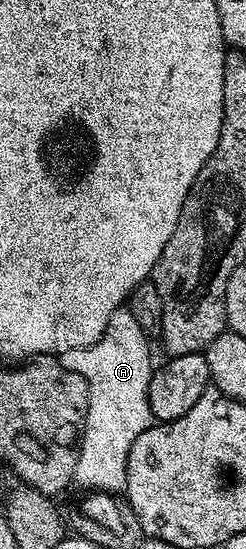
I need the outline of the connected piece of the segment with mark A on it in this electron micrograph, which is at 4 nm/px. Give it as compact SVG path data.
M120 307L113 311L101 339L84 349L70 349L62 354L63 366L69 371L77 371L87 384L89 391L89 407L87 418L83 421L83 436L79 438L79 458L75 473L79 476L80 490L96 493L122 494L127 487L127 460L129 451L137 439L146 429L151 428L153 418L149 407L149 383L153 372L151 365L151 342L137 319L133 317L127 307Z

